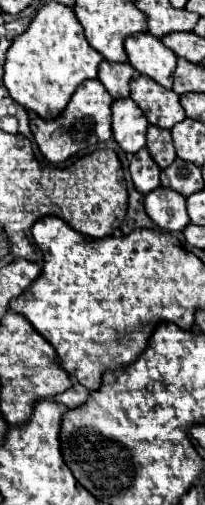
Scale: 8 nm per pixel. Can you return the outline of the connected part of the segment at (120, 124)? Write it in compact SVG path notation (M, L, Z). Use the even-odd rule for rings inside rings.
M132 99L112 103L112 135L126 153L136 153L146 145L148 121Z

